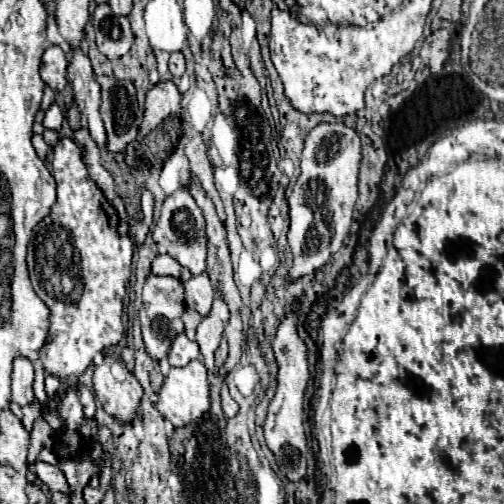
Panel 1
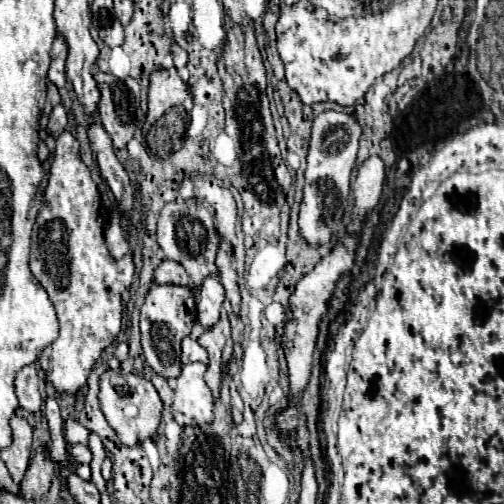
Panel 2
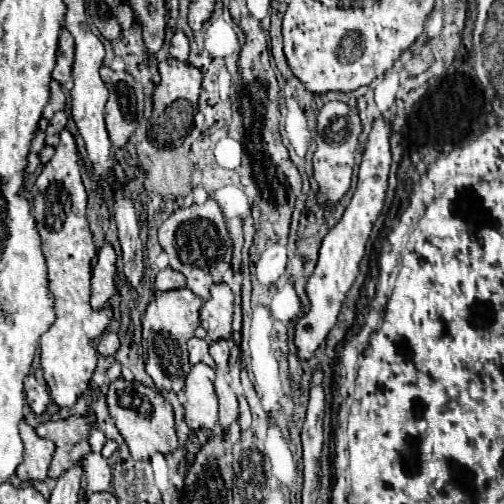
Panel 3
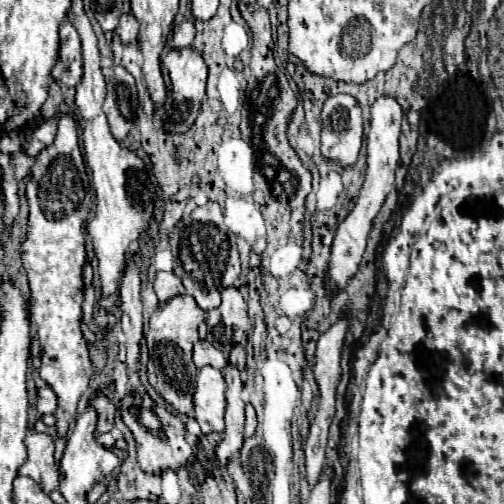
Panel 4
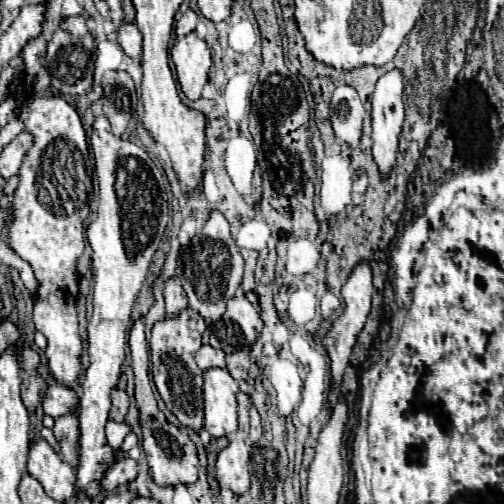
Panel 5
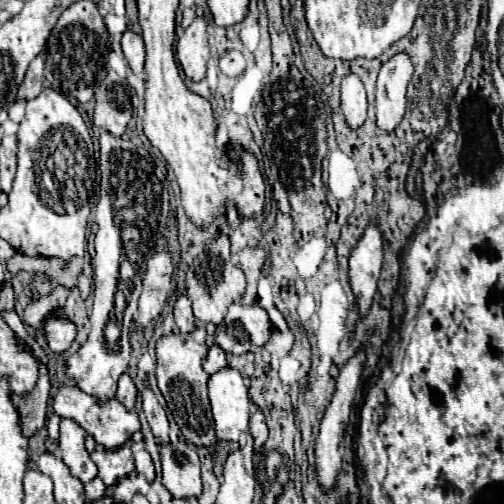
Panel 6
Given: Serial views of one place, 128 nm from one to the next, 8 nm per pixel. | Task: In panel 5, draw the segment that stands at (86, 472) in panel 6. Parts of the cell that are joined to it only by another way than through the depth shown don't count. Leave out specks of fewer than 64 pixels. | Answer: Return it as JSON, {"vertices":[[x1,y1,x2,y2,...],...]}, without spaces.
{"vertices":[[72,414,60,416,60,418,56,418,56,424,54,424,52,430,54,430,56,440,60,442,62,458,64,458,72,468,76,468,76,464,78,464,78,438,80,438,78,418,72,416]]}

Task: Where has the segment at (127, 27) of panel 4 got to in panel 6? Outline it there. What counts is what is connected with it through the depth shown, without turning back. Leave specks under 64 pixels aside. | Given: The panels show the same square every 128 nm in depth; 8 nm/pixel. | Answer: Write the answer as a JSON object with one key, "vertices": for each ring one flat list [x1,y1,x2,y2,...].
{"vertices":[[126,30,122,36,122,50,124,50,124,56,126,56,132,72,136,76,140,76,144,70,144,40,142,40,142,36]]}

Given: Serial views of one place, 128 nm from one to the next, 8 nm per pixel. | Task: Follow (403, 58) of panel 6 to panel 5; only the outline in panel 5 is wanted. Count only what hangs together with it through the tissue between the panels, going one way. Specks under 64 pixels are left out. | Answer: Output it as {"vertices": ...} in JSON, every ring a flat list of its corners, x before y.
{"vertices":[[394,68,380,76,376,82,376,90,372,96,372,152,374,160,380,168,382,174,390,174,394,164,396,164,396,148,398,148,398,136,402,132,402,122,404,122,404,102,402,102,402,88,404,88,404,76,400,68]]}

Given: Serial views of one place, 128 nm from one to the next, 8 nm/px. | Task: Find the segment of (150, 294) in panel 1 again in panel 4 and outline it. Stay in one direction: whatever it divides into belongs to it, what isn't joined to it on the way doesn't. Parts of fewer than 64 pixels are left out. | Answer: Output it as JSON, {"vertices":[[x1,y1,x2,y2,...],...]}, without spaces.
{"vertices":[[176,296,162,304,148,322,146,342,150,352,148,380,154,390,180,414,190,414,194,408,194,390,198,368,192,362,192,346,198,340,198,326,204,322,204,310,192,300,192,296]]}

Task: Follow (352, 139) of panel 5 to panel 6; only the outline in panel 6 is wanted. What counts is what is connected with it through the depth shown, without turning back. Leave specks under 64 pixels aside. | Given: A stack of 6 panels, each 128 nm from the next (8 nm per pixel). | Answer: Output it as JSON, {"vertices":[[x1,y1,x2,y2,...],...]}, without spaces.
{"vertices":[[348,74,342,78,342,112,350,128,358,128,366,120,368,100,366,88,358,74]]}

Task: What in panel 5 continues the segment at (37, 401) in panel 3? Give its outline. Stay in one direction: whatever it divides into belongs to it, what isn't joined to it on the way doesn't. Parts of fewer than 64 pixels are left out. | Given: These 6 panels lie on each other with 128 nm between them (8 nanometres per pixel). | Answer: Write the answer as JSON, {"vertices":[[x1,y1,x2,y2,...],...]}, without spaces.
{"vertices":[[54,384,54,386,48,386,42,406,48,416,58,418,58,416,74,414,74,406,80,406,80,400,78,400,76,390,62,384]]}

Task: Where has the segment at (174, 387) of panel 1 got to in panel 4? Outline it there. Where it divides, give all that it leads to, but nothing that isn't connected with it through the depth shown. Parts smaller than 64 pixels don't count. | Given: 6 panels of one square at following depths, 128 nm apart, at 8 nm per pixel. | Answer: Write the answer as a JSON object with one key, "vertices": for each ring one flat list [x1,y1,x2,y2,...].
{"vertices":[[204,366,196,378,194,394,194,418,198,420,204,434,224,430,224,410,226,410,226,382,220,370]]}

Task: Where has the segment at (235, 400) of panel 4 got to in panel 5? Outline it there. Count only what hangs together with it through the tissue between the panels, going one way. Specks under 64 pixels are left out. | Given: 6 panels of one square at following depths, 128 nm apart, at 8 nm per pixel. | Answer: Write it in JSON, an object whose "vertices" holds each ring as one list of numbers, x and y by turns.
{"vertices":[[238,394,240,404,240,420,238,420,238,432,236,436,230,436,230,444,218,454,216,462,216,480,220,488,232,490,236,496,242,496,250,488,250,450,252,444,248,442,248,408,246,408,248,396]]}

